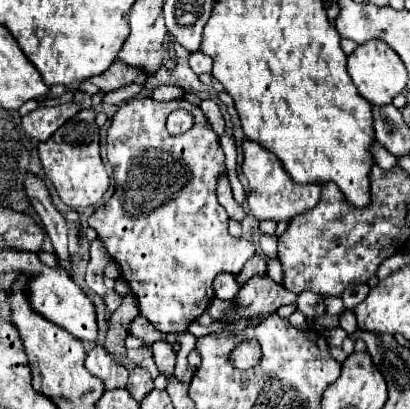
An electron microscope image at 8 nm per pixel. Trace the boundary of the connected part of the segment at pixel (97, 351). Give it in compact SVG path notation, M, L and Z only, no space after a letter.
M95 345L85 359L85 367L99 377L107 389L117 389L117 387L125 387L129 371L121 365L117 365L115 357L103 347L103 345Z

